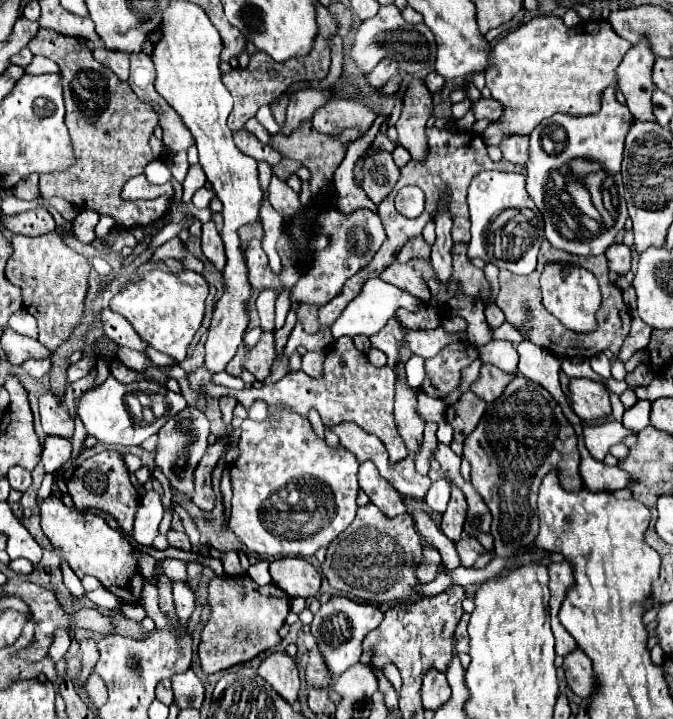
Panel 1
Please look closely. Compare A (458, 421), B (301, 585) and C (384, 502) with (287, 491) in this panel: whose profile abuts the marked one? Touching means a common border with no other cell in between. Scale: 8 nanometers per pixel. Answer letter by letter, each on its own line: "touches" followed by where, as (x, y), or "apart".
A: apart
B: touches (293, 557)
C: touches (357, 475)

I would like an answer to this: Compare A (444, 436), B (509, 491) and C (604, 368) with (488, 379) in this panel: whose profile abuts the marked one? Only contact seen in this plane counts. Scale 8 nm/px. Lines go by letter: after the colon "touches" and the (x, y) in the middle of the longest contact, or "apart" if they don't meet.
A: apart
B: touches (504, 389)
C: apart

